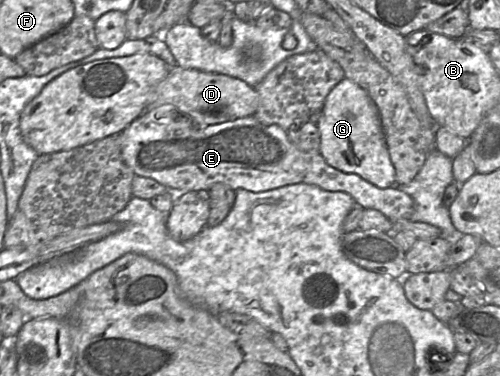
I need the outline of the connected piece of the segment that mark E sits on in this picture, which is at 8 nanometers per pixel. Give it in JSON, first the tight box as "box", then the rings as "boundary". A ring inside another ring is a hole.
{"box":[119,105,415,224],"boundary":[[[162,105],[159,107],[148,108],[142,115],[136,118],[132,123],[130,123],[121,133],[119,133],[119,143],[121,145],[122,157],[126,165],[132,169],[135,175],[150,177],[157,182],[163,184],[167,187],[168,191],[173,193],[175,192],[184,192],[184,191],[196,191],[203,192],[206,194],[206,191],[215,183],[223,183],[234,190],[237,189],[246,189],[252,192],[260,192],[271,190],[286,185],[296,184],[296,183],[307,183],[316,185],[324,190],[328,191],[341,191],[351,195],[356,205],[360,206],[363,209],[376,209],[382,212],[393,224],[399,220],[409,219],[412,213],[414,212],[415,203],[414,200],[406,193],[401,191],[398,187],[389,187],[389,188],[379,188],[370,182],[364,180],[357,174],[345,173],[340,170],[337,170],[330,166],[326,160],[322,157],[319,152],[306,152],[298,149],[289,139],[287,132],[282,127],[276,124],[266,125],[260,122],[254,115],[233,119],[230,121],[214,124],[214,125],[196,125],[190,117],[184,115],[178,111],[178,109],[173,105]]]}

